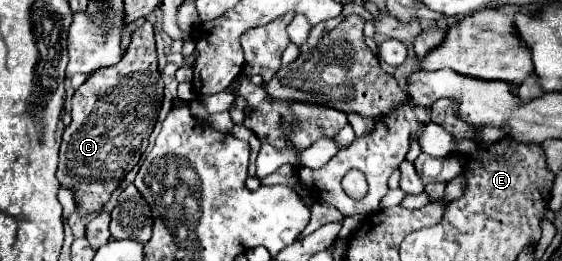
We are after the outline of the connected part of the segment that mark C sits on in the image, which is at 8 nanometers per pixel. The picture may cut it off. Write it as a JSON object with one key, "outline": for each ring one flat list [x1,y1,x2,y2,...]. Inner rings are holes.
{"outline":[[145,21,141,27,137,27,131,33,131,45,123,55,123,59,111,67,105,67,103,71,95,71,93,75,89,75,89,79,73,95,73,121,63,131,57,179,61,187,73,191,79,217,101,211,111,199,111,193,125,179,125,175,139,163,141,153,147,149,147,139,157,121,161,99,163,99,163,81,161,73,157,71,153,25]]}

